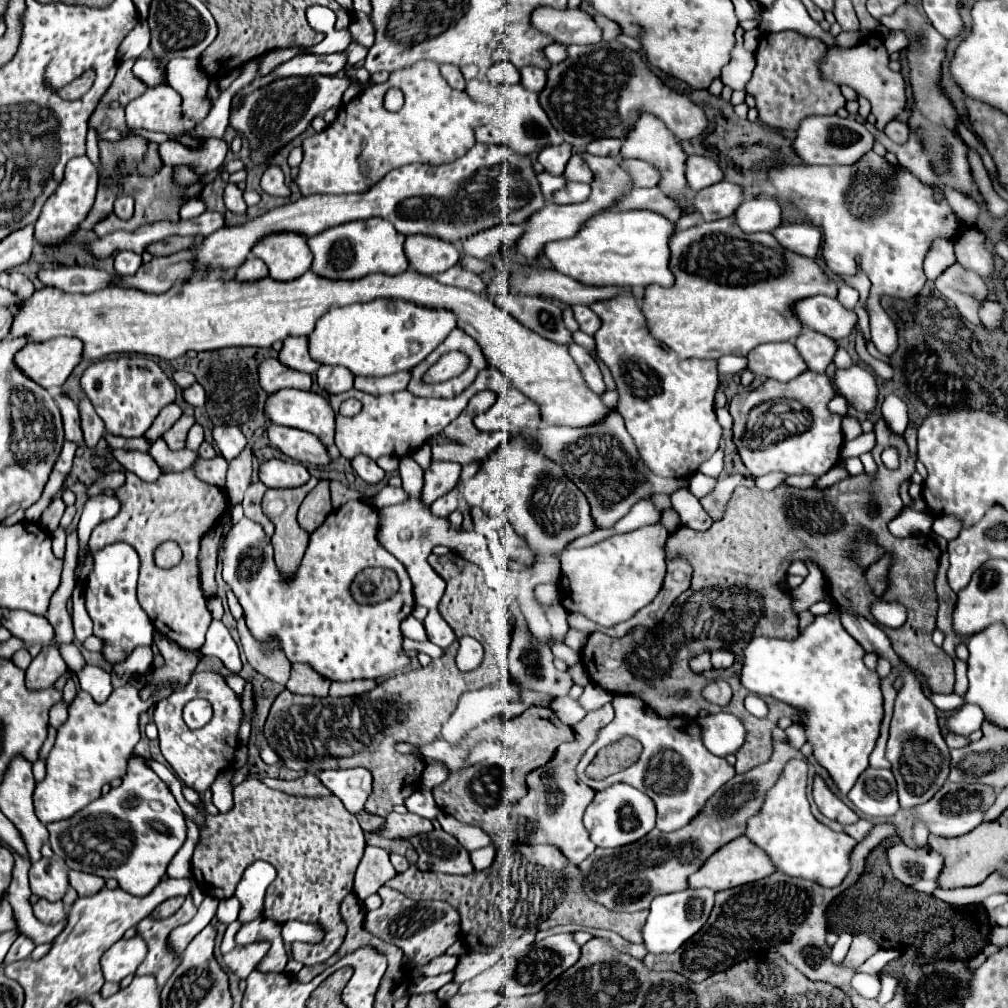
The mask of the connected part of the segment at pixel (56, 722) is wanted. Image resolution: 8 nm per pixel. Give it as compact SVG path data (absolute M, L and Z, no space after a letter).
M61 701L49 711L49 725L58 729L68 718L68 704Z

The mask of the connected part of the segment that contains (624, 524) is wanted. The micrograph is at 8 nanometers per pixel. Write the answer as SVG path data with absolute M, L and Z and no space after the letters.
M648 497L648 499L642 499L638 501L632 511L620 521L616 523L614 529L608 529L608 533L626 533L626 531L632 531L632 529L638 529L642 525L654 525L660 521L660 511L656 509L654 501Z

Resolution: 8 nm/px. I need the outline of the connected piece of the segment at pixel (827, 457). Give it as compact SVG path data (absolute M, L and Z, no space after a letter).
M806 371L800 377L780 383L776 379L766 379L758 389L748 389L738 393L730 401L730 415L734 417L734 443L738 447L738 453L748 467L748 471L754 477L772 473L772 471L784 471L788 475L802 475L810 473L816 477L822 477L828 473L838 461L840 461L840 449L844 443L842 435L842 415L836 415L828 409L828 401L836 395L836 389L832 385L832 379L824 373Z

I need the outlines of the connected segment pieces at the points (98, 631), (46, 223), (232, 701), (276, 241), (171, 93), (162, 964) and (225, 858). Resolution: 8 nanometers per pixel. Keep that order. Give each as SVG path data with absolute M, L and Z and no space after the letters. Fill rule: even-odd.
M126 543L106 545L94 551L92 559L94 559L94 567L84 585L86 611L94 621L94 635L106 641L104 657L110 663L120 663L132 653L134 647L138 645L150 647L154 641L154 627L150 623L150 617L142 611L136 599L136 579L138 579L140 559L138 553Z
M86 155L82 159L72 159L66 165L64 179L58 185L58 191L54 191L54 195L50 195L50 199L44 203L42 215L38 223L34 225L36 241L44 247L62 245L74 231L78 231L80 223L88 217L96 199L96 191L98 191L98 175L96 175L96 167L92 165L92 161Z
M204 671L204 673L194 673L188 681L186 687L174 691L168 699L162 699L156 703L156 709L152 713L152 721L158 727L158 737L160 737L160 749L164 759L170 763L170 767L176 771L180 781L188 787L192 787L198 793L204 793L210 789L214 779L218 777L220 771L228 769L234 763L234 751L238 747L238 731L242 723L242 707L238 701L238 695L228 687L226 679L220 673ZM202 697L212 703L214 717L208 725L202 729L188 729L188 725L182 719L182 709L188 701Z
M292 231L264 235L252 247L252 253L268 265L270 277L278 281L290 281L306 273L312 265L314 257L306 239L308 237Z
M154 87L126 107L126 123L134 129L150 129L162 133L184 133L194 125L180 119L182 99L172 87Z
M188 895L180 911L168 919L152 919L146 917L138 923L138 935L146 941L148 945L148 955L138 967L136 975L154 975L158 987L162 989L168 977L174 973L174 969L180 965L180 959L176 953L170 951L168 945L168 935L172 929L178 925L188 923L196 915L196 905L192 903L192 897Z
M246 779L234 787L234 807L228 813L204 815L204 825L200 827L200 841L192 855L192 873L204 893L214 895L218 899L228 899L234 895L234 889L248 865L258 859L272 863L278 871L278 877L266 891L264 917L274 921L298 919L304 923L320 925L324 929L324 939L318 945L292 943L292 957L296 961L304 965L316 965L324 963L342 945L342 939L346 935L346 923L340 915L340 903L348 893L352 893L354 873L364 855L364 847L366 839L362 827L358 825L358 819L342 805L338 797L292 797L266 787L258 779Z

